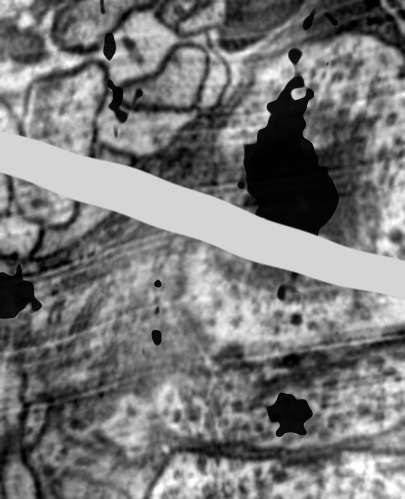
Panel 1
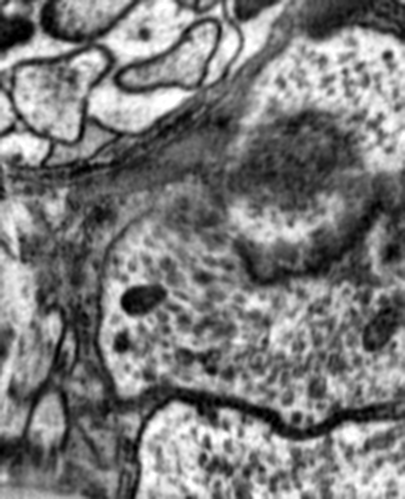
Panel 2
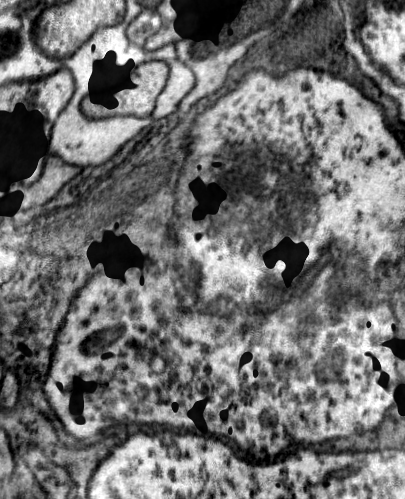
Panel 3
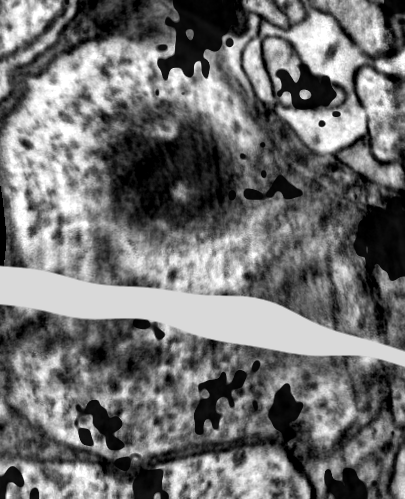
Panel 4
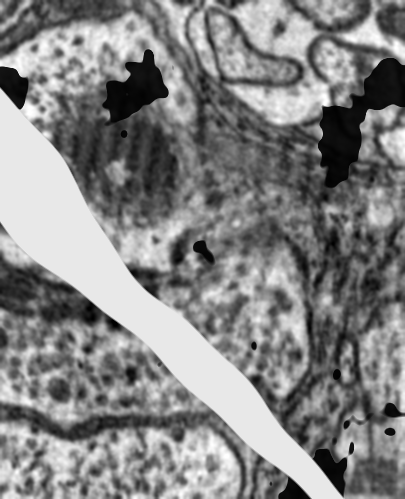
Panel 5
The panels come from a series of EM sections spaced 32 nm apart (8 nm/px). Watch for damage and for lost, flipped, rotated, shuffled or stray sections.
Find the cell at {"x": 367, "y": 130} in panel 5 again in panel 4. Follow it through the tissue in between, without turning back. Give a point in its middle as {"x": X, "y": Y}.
{"x": 400, "y": 119}

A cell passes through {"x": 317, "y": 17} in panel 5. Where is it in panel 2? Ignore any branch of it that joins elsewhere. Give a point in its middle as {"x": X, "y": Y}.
{"x": 81, "y": 14}

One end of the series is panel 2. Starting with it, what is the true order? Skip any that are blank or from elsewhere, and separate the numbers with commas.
2, 3, 5, 4, 1

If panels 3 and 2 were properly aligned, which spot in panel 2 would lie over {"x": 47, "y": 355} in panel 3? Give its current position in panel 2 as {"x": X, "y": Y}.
{"x": 98, "y": 306}

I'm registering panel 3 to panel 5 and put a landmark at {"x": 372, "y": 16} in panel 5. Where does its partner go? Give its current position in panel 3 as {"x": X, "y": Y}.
{"x": 25, "y": 42}

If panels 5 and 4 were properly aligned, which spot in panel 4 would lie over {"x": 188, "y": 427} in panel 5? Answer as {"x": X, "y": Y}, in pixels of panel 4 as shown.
{"x": 250, "y": 451}

